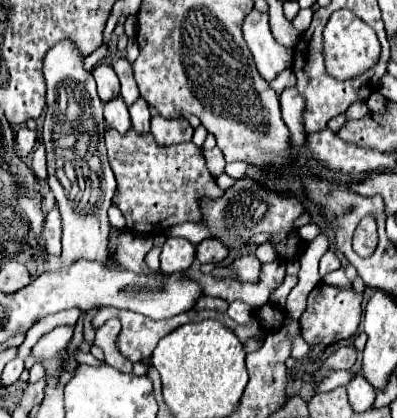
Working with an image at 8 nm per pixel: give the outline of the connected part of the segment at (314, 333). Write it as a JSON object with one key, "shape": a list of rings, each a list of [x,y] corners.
{"shape":[[[317,285],[309,297],[307,297],[307,309],[303,311],[299,325],[301,325],[301,337],[309,343],[309,361],[315,361],[325,347],[331,343],[337,343],[341,339],[349,339],[357,335],[359,323],[361,323],[361,313],[363,313],[363,293],[355,293],[351,287],[349,289],[339,289],[331,285]]]}

